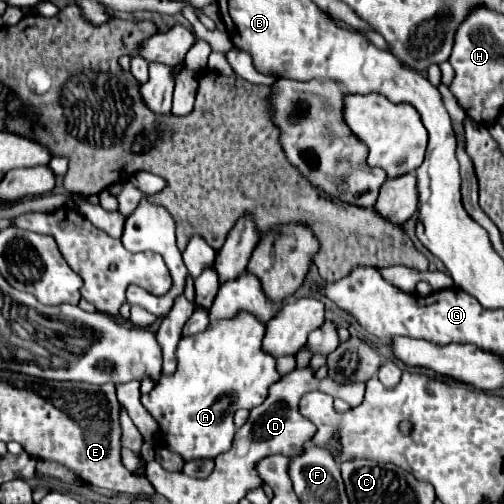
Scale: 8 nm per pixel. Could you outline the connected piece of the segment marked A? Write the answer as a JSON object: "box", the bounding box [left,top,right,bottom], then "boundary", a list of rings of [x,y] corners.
{"box":[142,312,282,460],"boundary":[[[238,312],[228,320],[214,320],[204,332],[200,332],[200,336],[184,336],[180,340],[178,370],[174,372],[174,376],[162,376],[162,380],[150,390],[150,394],[142,394],[144,408],[160,424],[162,440],[184,460],[216,458],[220,452],[226,452],[236,432],[232,422],[234,412],[238,408],[250,410],[254,406],[260,406],[268,396],[268,388],[282,378],[276,370],[276,358],[262,350],[264,332],[266,324],[248,312]]]}

